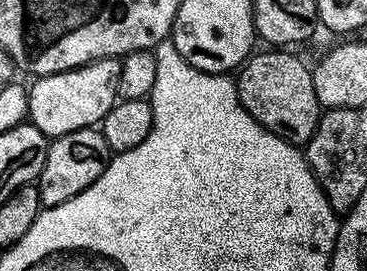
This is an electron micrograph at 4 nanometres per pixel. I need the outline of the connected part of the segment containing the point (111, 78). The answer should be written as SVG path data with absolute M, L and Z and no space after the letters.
M100 59L77 69L66 69L60 73L36 76L29 85L27 111L30 124L36 125L47 138L54 139L69 131L90 129L102 122L117 100L117 75L119 61Z

